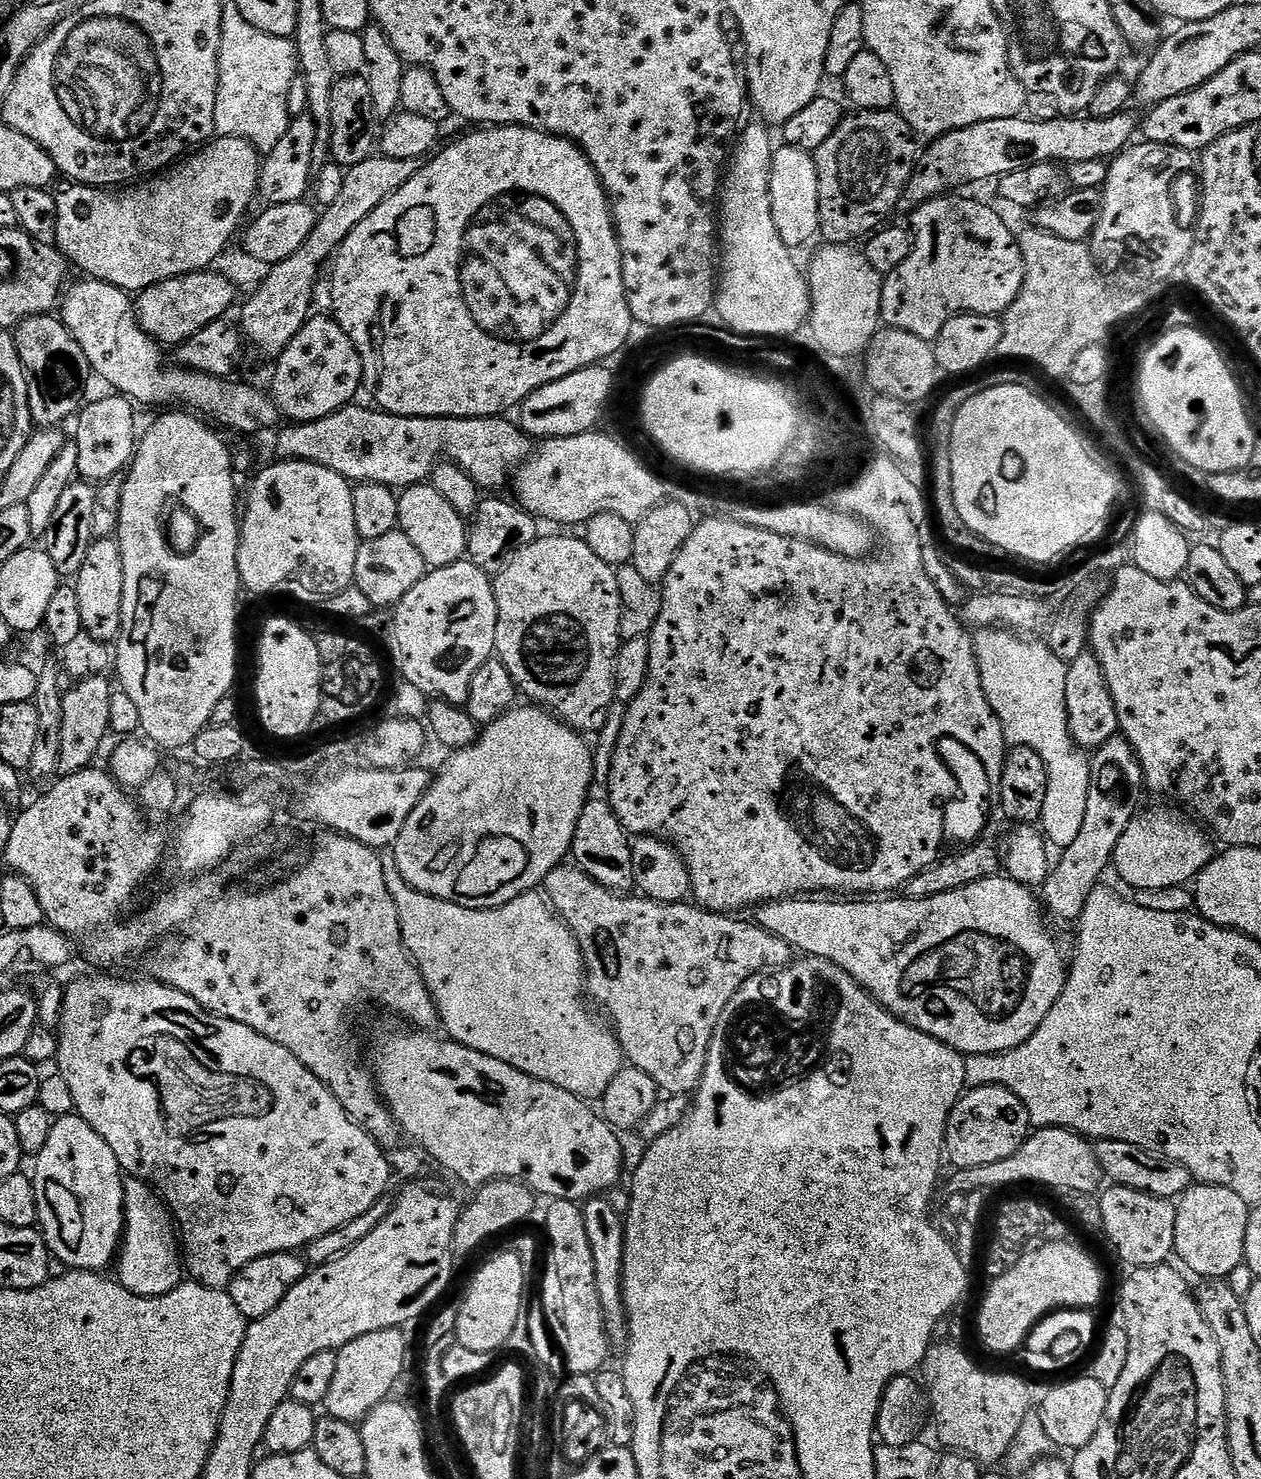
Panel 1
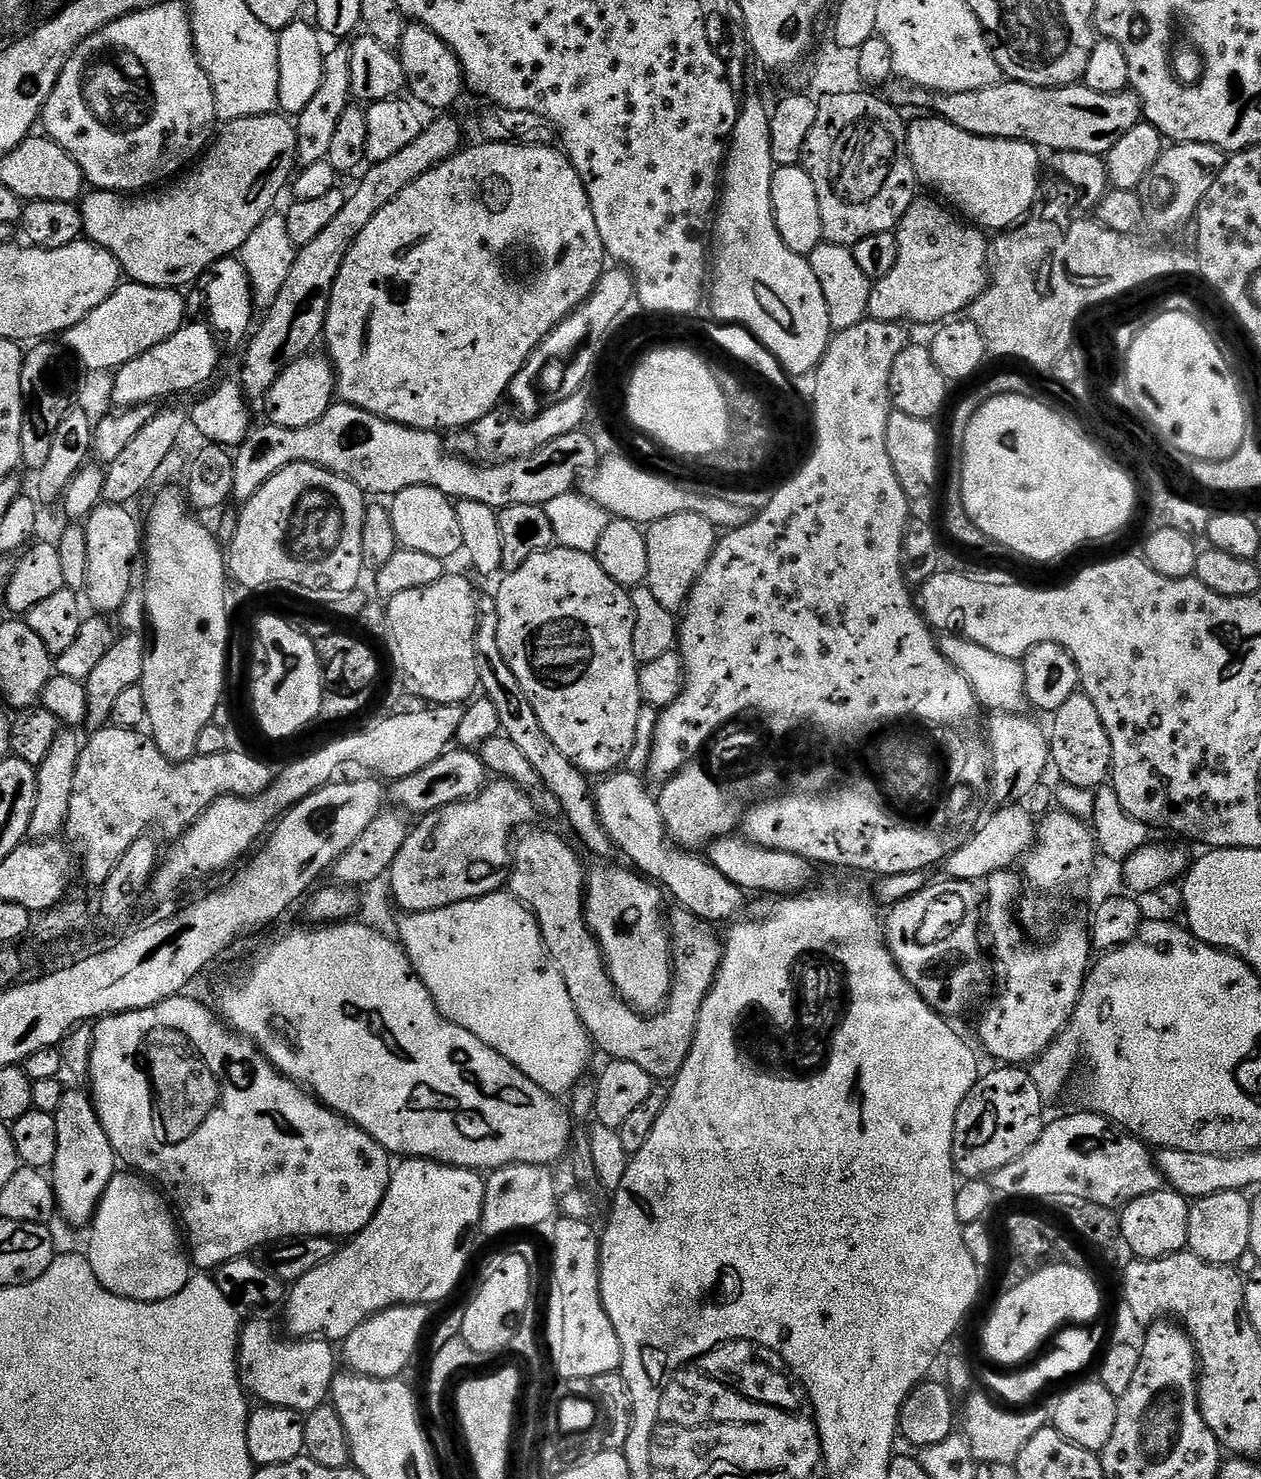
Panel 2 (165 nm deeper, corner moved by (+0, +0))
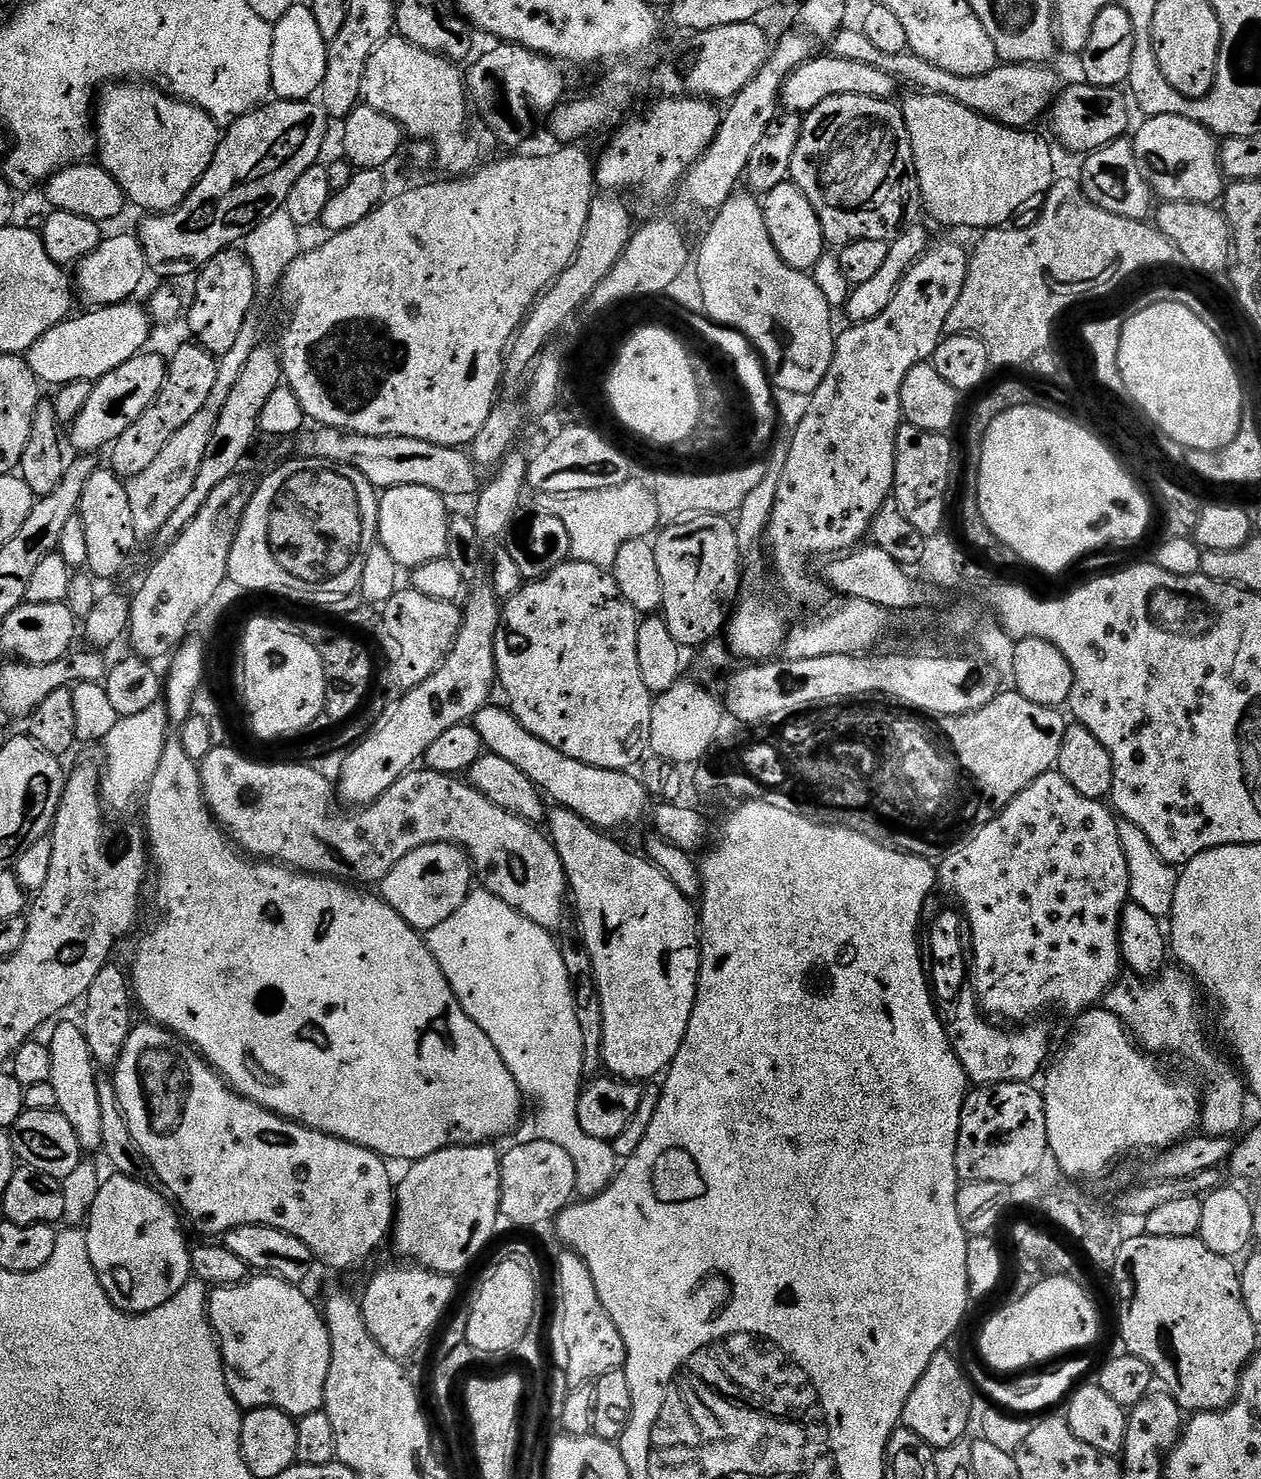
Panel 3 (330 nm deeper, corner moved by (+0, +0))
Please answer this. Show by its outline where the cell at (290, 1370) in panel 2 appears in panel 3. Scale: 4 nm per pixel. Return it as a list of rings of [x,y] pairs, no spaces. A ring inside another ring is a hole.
[[[256,1274],[241,1284],[226,1284],[211,1289],[208,1297],[208,1322],[220,1342],[226,1386],[241,1409],[277,1408],[287,1416],[299,1418],[324,1407],[326,1378],[330,1374],[330,1334],[321,1309],[312,1305],[303,1287],[280,1280],[274,1274]]]

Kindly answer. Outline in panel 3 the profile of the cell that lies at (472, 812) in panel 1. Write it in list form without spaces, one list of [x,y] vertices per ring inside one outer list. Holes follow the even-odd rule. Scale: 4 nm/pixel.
[[[427,844],[402,858],[382,882],[382,898],[412,928],[427,934],[466,902],[474,888],[474,869],[468,853],[457,844]]]

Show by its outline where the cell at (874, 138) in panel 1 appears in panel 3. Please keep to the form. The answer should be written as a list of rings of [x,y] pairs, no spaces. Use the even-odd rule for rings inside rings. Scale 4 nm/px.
[[[842,94],[826,98],[822,106],[803,117],[802,138],[794,150],[794,162],[790,162],[791,183],[797,184],[810,198],[810,206],[822,222],[824,239],[837,249],[850,242],[863,240],[887,240],[900,235],[905,225],[912,226],[922,216],[920,183],[914,166],[914,150],[910,146],[910,134],[906,130],[904,113],[899,103],[878,98],[862,98],[854,94]]]

